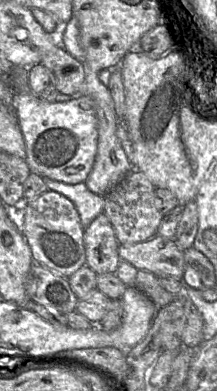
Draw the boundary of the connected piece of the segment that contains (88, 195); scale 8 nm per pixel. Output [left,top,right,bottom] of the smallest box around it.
[44,178,104,229]

